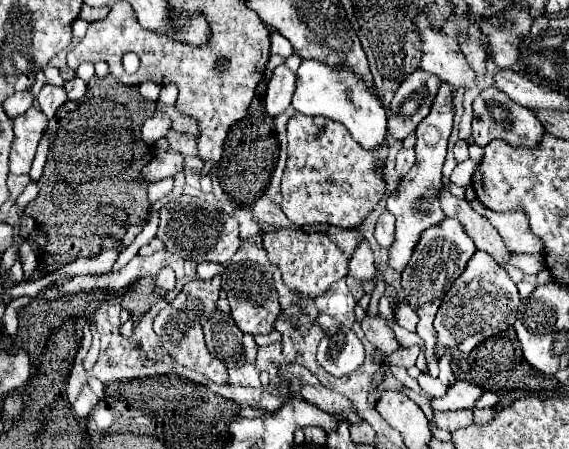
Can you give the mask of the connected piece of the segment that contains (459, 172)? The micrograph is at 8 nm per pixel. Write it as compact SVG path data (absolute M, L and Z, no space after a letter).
M467 159L467 161L459 163L459 165L453 169L453 173L451 173L449 179L451 179L451 183L455 183L455 185L467 187L467 185L471 185L471 179L473 179L475 169L477 169L477 163L471 161L471 159Z

